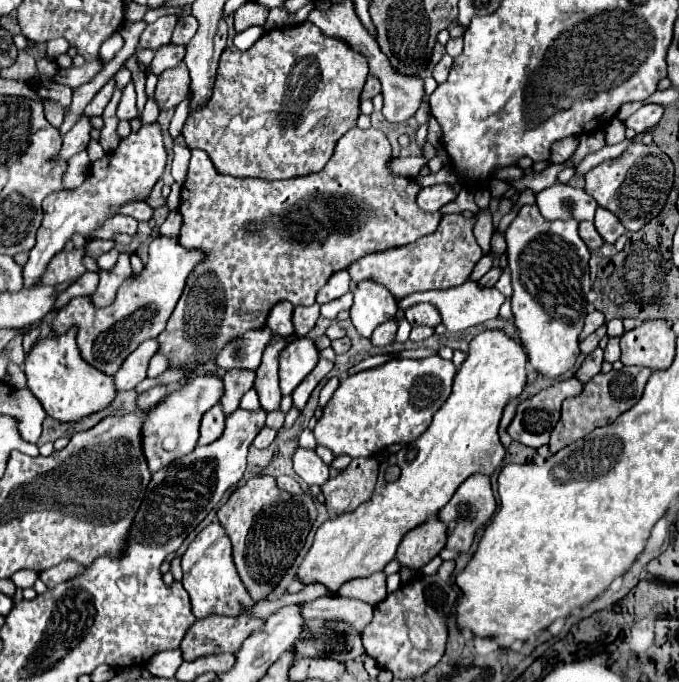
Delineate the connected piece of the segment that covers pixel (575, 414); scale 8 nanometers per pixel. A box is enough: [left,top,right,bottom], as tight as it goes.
[550,366,652,454]

